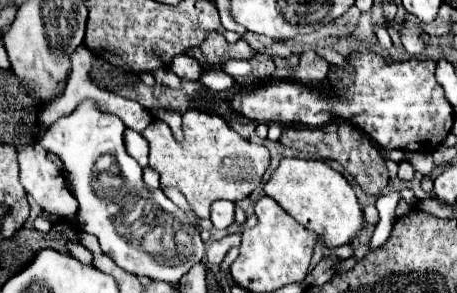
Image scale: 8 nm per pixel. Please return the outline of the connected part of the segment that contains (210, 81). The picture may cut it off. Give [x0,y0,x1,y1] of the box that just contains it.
[199,69,235,89]

